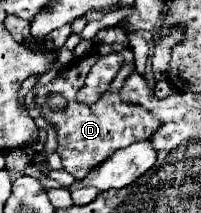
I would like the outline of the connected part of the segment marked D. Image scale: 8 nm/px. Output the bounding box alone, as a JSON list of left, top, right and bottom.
[36,46,160,180]

